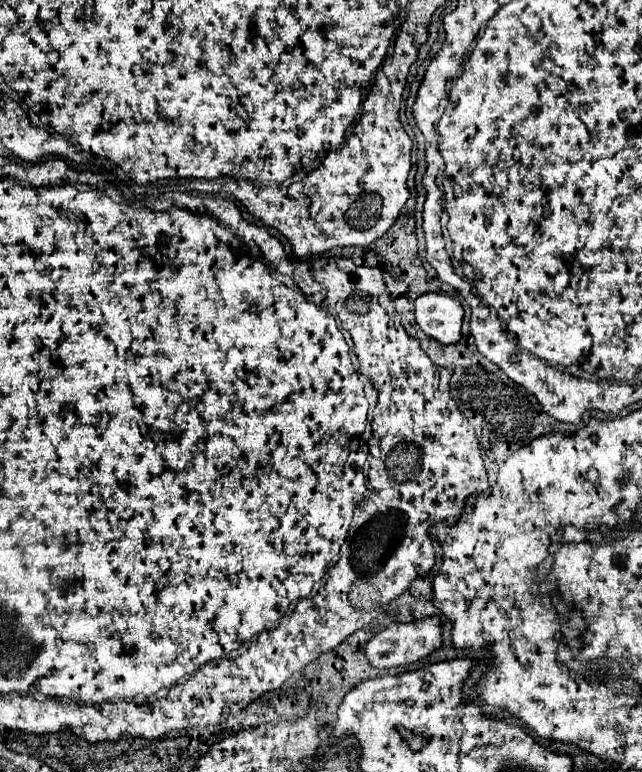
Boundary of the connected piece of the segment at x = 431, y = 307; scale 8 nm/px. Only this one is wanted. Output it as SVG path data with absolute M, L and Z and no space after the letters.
M425 293L417 297L415 317L419 327L441 343L457 343L461 339L463 307L449 295Z

